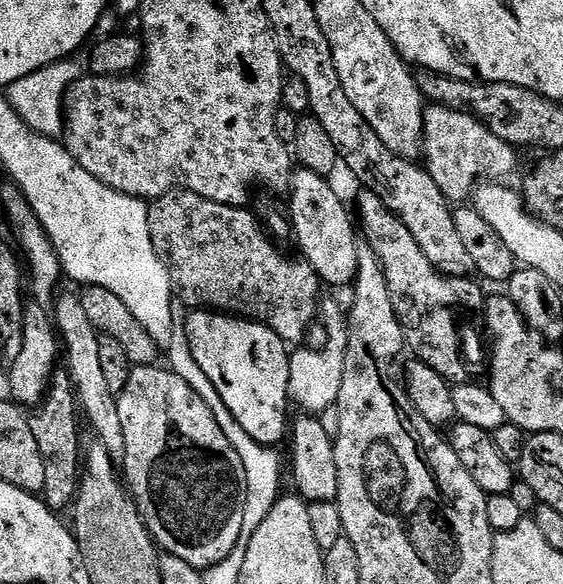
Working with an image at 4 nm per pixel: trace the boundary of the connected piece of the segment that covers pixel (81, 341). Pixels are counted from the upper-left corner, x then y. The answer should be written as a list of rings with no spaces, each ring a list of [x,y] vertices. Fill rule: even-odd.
[[[61,292],[54,301],[54,324],[62,342],[62,353],[66,361],[68,357],[66,372],[72,380],[72,390],[76,392],[79,412],[87,424],[88,421],[92,424],[92,429],[96,432],[95,440],[103,445],[112,462],[123,462],[122,423],[118,419],[117,394],[114,389],[112,393],[108,373],[104,370],[104,353],[100,350],[101,334],[97,333],[94,323],[90,323],[79,296],[75,292],[73,294],[63,293]]]

